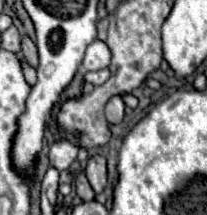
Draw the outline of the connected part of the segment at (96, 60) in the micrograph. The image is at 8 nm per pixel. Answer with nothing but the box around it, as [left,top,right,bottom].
[82,40,110,70]

